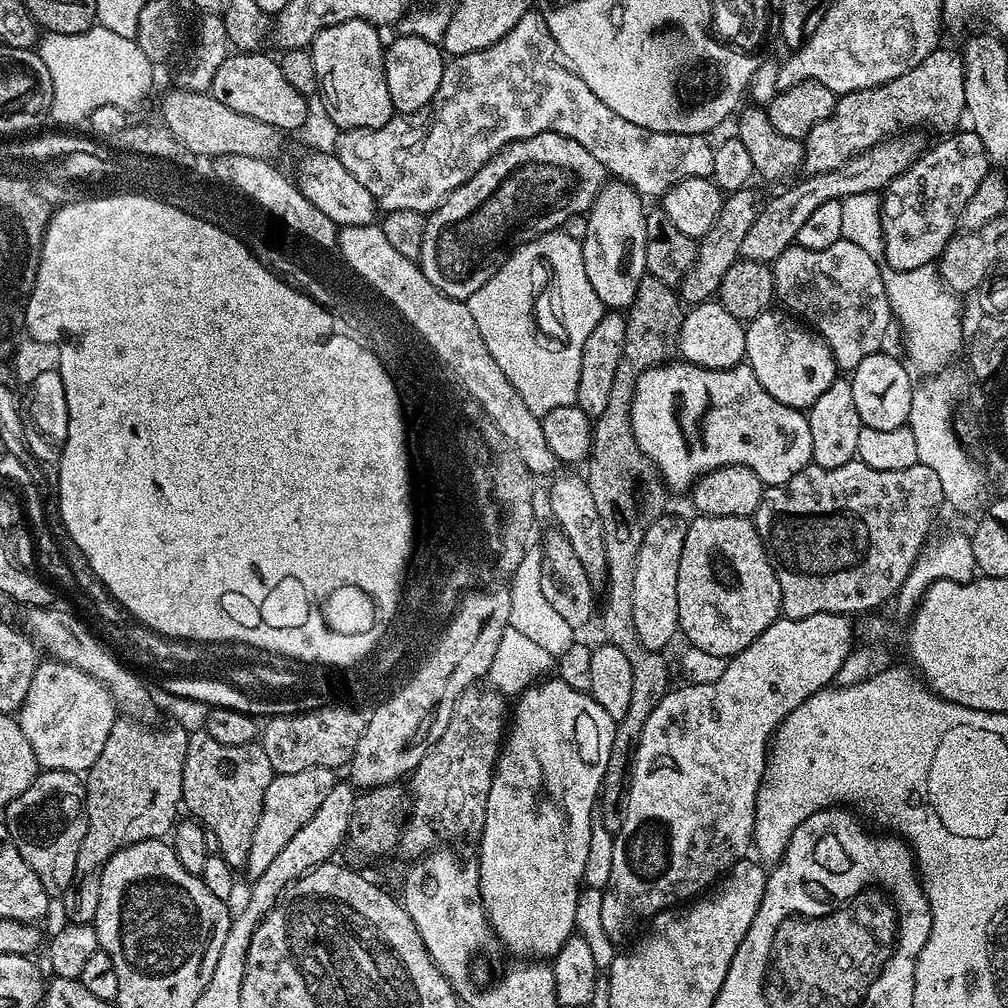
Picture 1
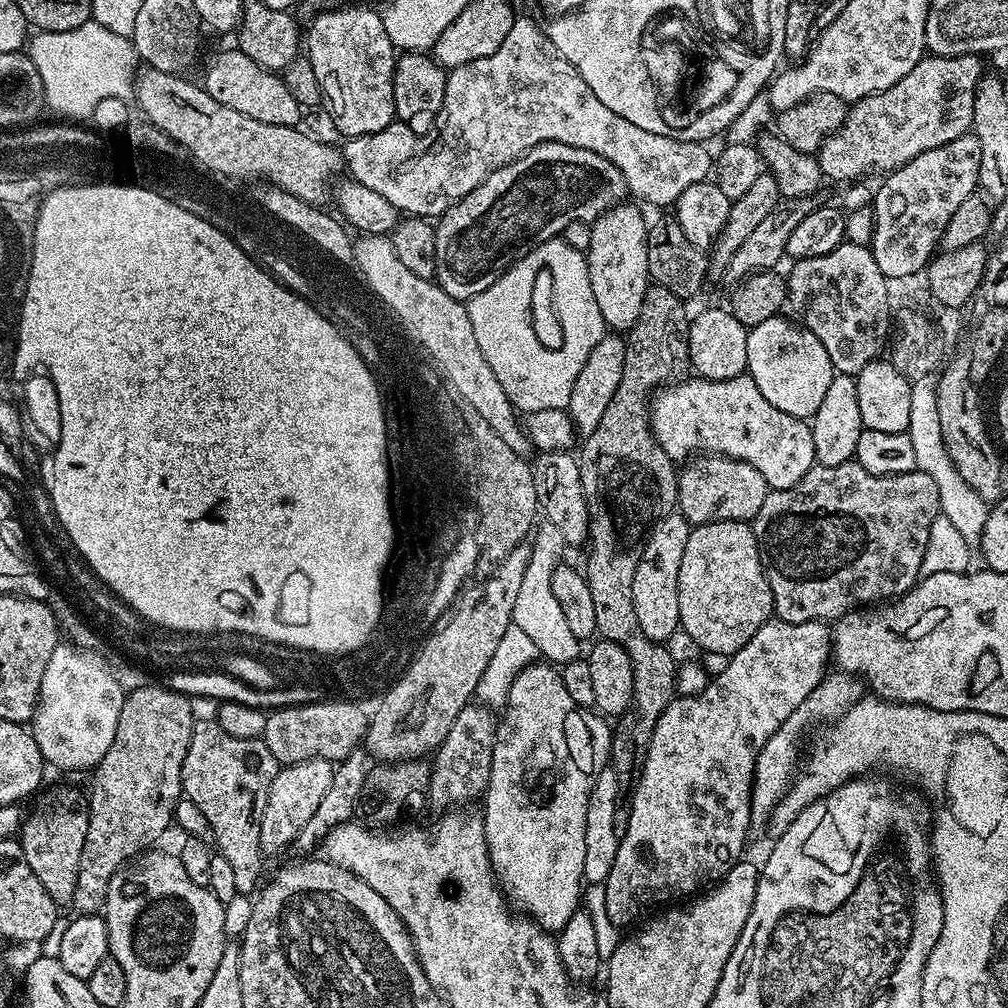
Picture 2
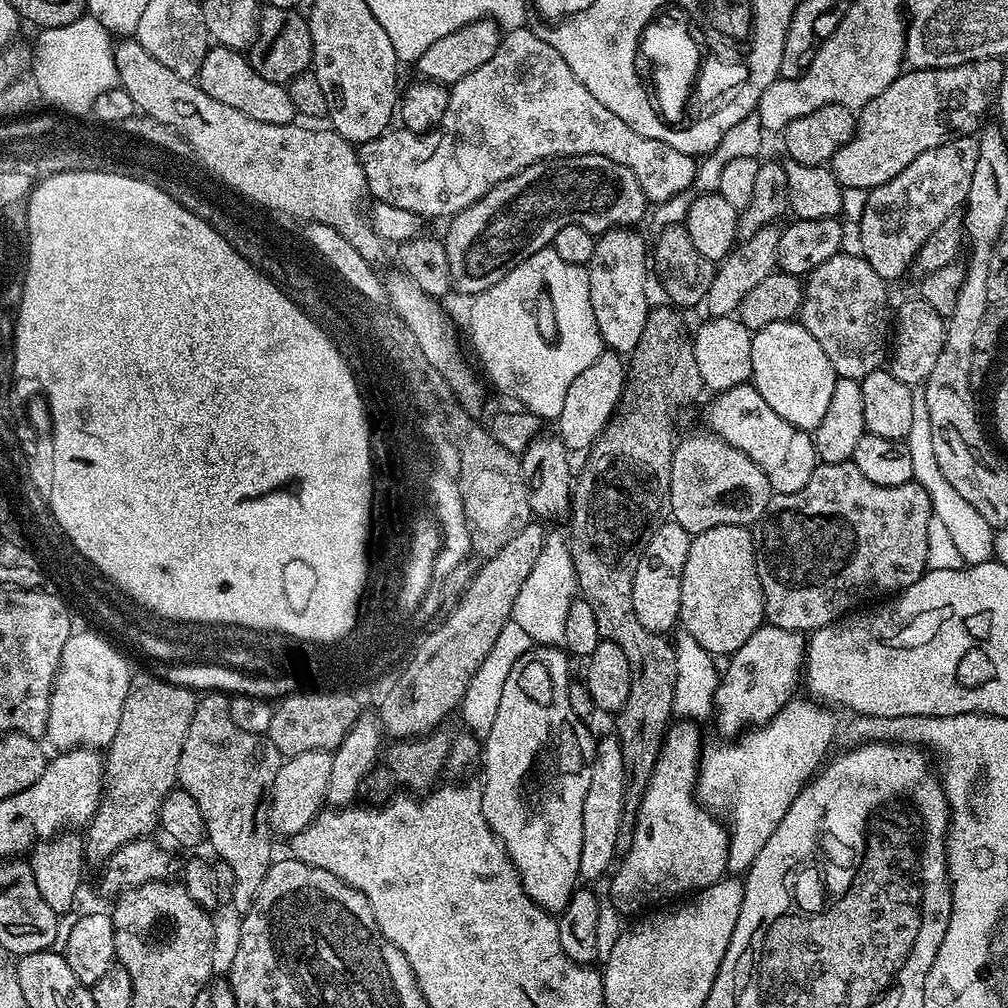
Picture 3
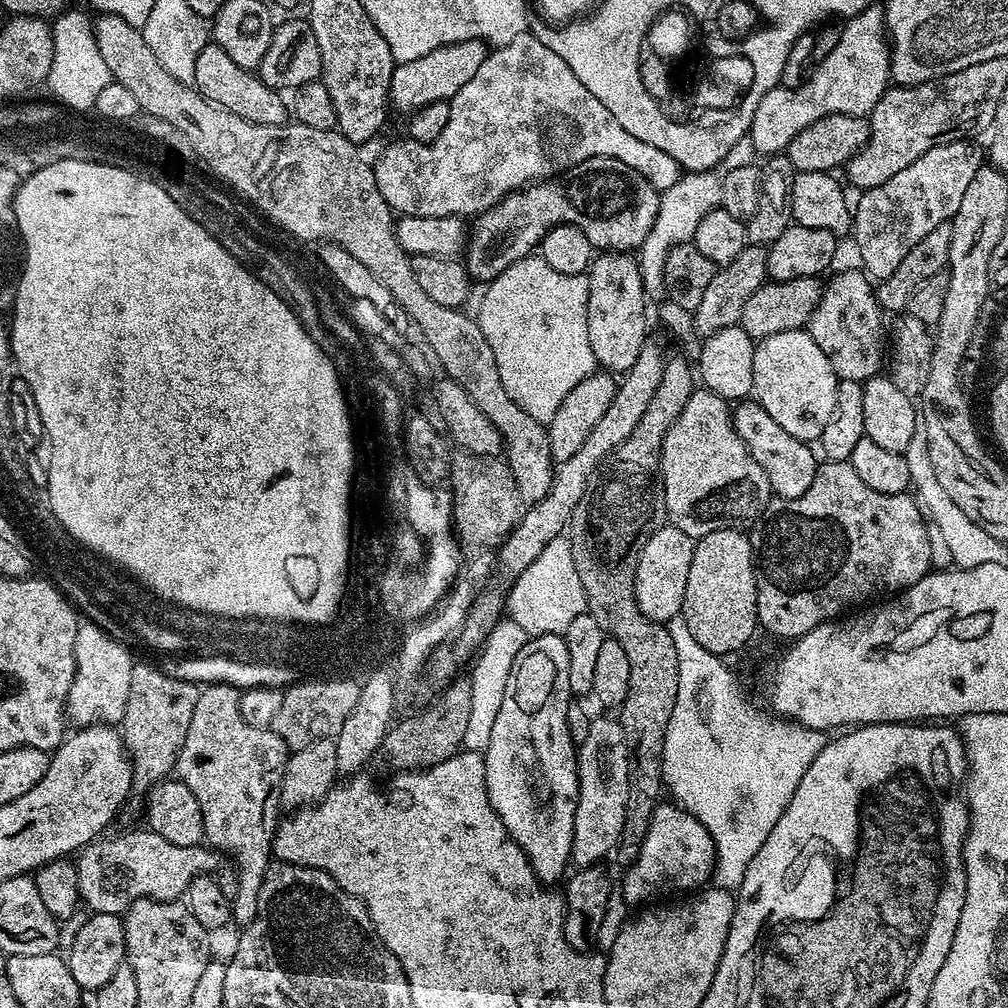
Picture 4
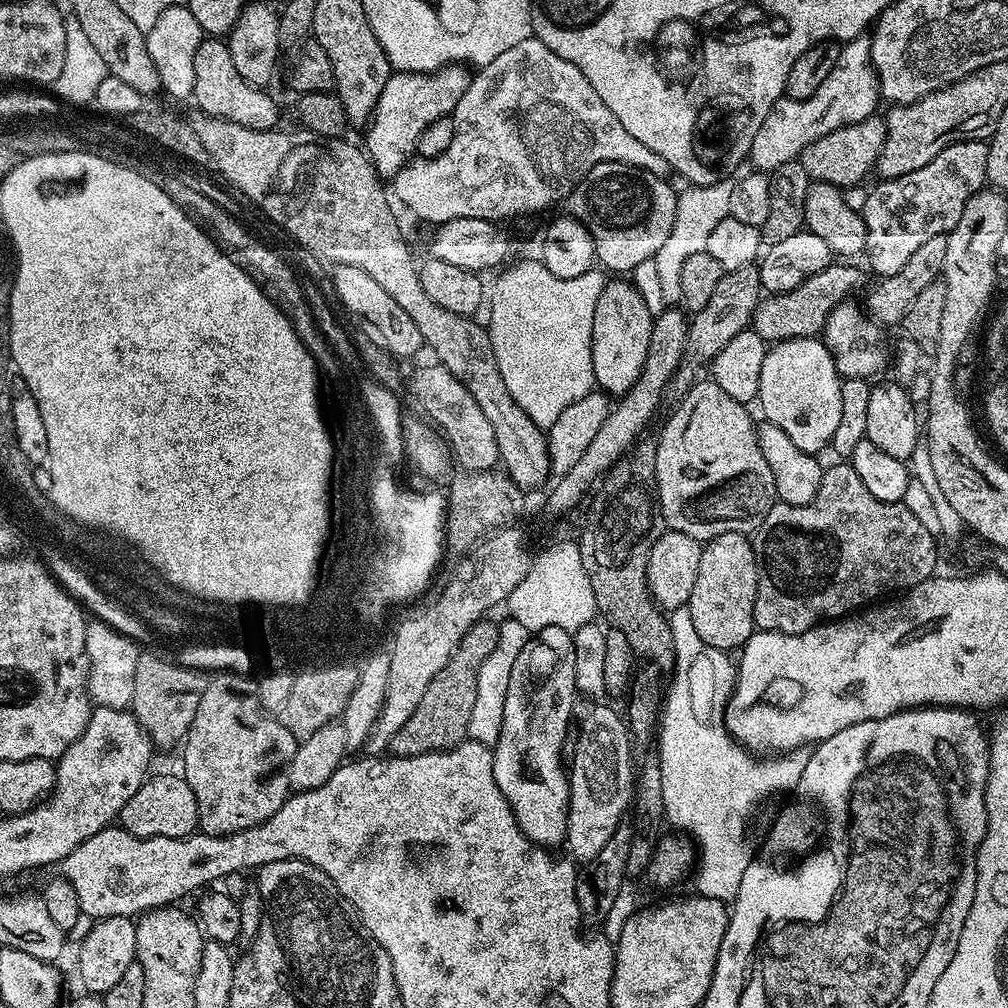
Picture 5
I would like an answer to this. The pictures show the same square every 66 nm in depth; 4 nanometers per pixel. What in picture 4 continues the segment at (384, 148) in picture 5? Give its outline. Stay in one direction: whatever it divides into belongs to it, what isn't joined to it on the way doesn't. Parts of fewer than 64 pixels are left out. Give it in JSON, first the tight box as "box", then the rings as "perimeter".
{"box":[390,38,489,114],"perimeter":[[[479,38],[459,40],[453,44],[444,44],[438,50],[430,50],[422,58],[414,58],[414,62],[396,64],[392,70],[390,82],[390,104],[393,109],[407,114],[415,114],[419,108],[428,104],[450,102],[470,78],[474,78],[478,66],[488,57],[489,45]]]}

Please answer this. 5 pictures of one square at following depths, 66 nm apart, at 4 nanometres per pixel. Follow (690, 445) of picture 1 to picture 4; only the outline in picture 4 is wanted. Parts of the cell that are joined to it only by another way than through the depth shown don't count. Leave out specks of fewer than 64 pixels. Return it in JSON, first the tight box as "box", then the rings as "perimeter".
{"box":[732,402,818,499],"perimeter":[[[755,402],[737,403],[732,414],[732,425],[736,427],[742,442],[746,442],[754,462],[766,470],[766,478],[779,499],[798,498],[810,490],[810,482],[814,482],[818,467],[817,453],[811,443],[794,438],[794,434],[786,434],[786,430],[782,430],[782,426],[778,426],[778,422],[766,414],[764,407]]]}

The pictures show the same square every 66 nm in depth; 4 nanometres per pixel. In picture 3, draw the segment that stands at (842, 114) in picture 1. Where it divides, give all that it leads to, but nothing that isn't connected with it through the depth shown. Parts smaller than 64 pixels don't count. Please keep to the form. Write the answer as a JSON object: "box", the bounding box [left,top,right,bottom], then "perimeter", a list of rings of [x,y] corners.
{"box":[830,56,1006,190],"perimeter":[[[991,56],[981,60],[971,60],[962,66],[950,66],[949,68],[913,68],[911,70],[901,71],[900,77],[878,98],[866,102],[863,108],[859,109],[856,116],[856,132],[832,156],[830,167],[832,173],[836,175],[836,180],[840,187],[846,188],[867,188],[869,190],[882,186],[890,182],[918,154],[926,154],[926,150],[934,150],[934,146],[945,144],[951,140],[956,140],[959,136],[971,136],[981,131],[985,123],[984,115],[988,112],[988,107],[993,107],[1000,91],[1002,76],[1006,71],[1006,65],[1003,59]]]}

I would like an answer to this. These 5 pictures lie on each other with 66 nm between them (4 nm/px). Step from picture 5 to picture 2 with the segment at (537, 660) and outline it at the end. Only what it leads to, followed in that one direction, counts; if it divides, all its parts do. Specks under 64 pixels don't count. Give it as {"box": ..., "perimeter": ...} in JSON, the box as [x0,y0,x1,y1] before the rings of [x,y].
{"box":[482,662,613,934],"perimeter":[[[548,662],[527,664],[514,678],[502,715],[496,726],[490,782],[482,797],[488,857],[505,897],[545,932],[558,934],[582,904],[586,802],[596,776],[609,763],[613,729],[595,711],[576,706],[563,686],[561,669]]]}

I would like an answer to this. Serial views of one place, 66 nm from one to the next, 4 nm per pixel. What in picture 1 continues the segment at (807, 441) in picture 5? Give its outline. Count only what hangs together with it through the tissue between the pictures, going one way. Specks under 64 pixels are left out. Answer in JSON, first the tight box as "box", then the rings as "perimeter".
{"box":[744,311,838,410],"perimeter":[[[776,311],[763,312],[747,321],[744,360],[754,370],[754,378],[762,382],[766,394],[791,408],[807,410],[838,379],[838,369],[827,344],[817,333],[791,315]]]}

